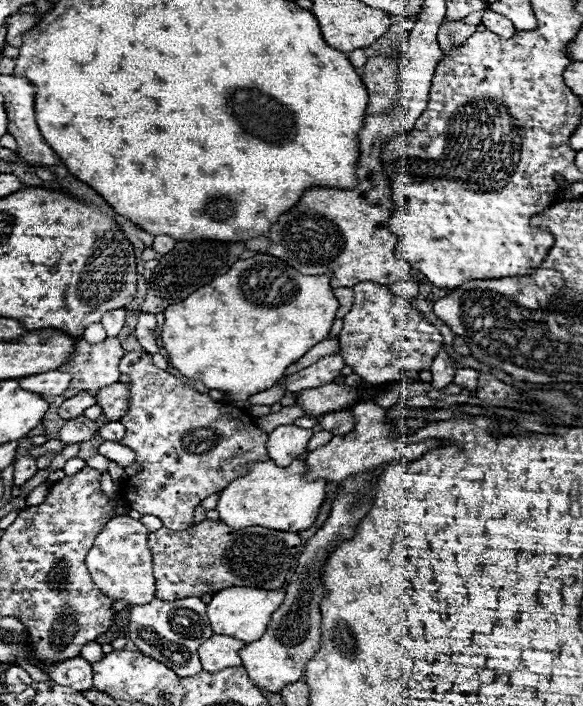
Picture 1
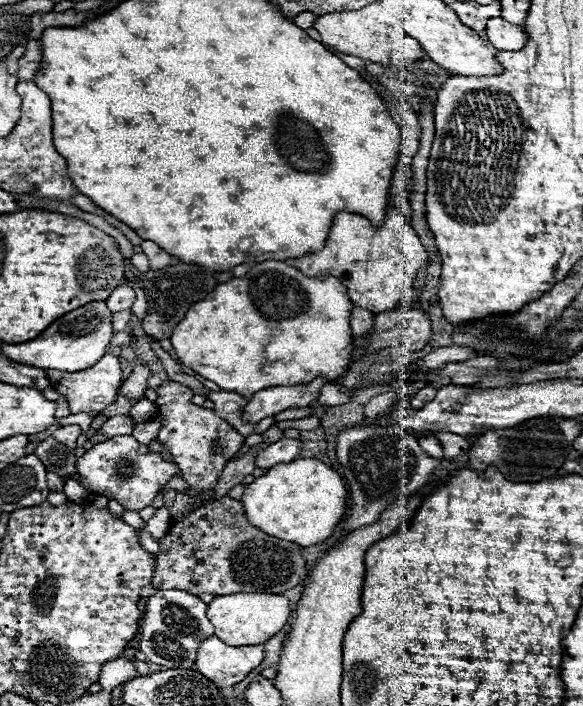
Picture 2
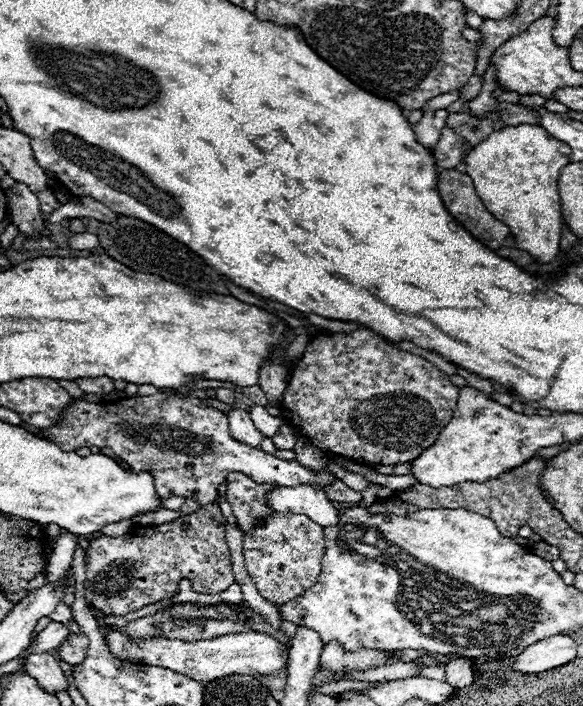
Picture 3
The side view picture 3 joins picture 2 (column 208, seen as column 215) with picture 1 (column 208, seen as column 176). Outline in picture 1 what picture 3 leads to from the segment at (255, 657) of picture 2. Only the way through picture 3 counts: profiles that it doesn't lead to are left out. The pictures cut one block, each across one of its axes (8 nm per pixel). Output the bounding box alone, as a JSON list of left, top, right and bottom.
[200,634,246,672]

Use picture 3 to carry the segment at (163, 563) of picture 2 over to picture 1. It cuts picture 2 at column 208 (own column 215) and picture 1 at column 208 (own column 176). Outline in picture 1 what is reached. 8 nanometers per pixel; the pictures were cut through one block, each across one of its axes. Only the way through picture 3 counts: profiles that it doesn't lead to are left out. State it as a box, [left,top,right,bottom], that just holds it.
[148,520,302,600]

